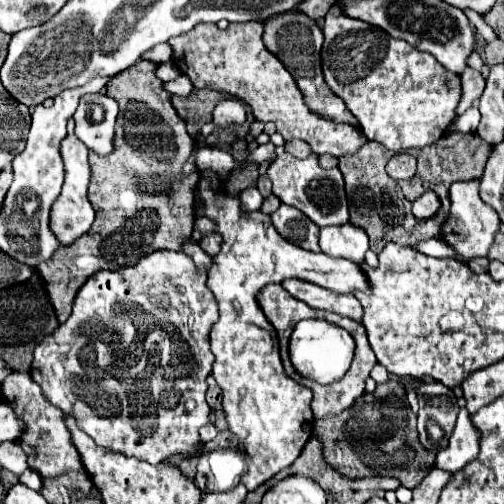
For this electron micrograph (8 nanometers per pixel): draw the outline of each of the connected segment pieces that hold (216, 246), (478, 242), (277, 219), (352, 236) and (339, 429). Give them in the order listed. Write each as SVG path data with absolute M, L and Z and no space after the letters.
M214 233L211 236L203 236L201 241L204 241L203 245L207 245L207 253L210 256L214 257L220 251L222 237L218 233Z
M466 180L466 182L454 182L450 186L450 216L444 224L444 230L440 232L440 240L454 246L462 258L462 262L474 258L474 256L486 256L490 252L490 246L494 244L494 236L500 230L500 218L492 206L482 202L478 194L478 180Z
M280 204L280 208L270 214L270 218L284 240L304 250L318 252L318 226L308 216L302 216L300 210L288 204Z
M352 224L328 226L320 230L320 248L332 258L346 258L362 264L364 254L368 252L368 236Z
M390 378L376 386L374 394L366 394L356 406L344 414L314 422L314 436L322 442L322 456L336 472L346 478L394 476L406 488L414 488L434 468L434 454L428 454L418 442L416 414L410 410L402 384Z

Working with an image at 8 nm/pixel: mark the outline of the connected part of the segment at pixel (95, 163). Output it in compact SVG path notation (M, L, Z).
M140 60L136 62L136 66L112 76L106 82L106 94L118 102L120 112L116 122L116 150L104 158L90 152L92 180L88 188L88 200L96 210L96 220L84 236L80 236L70 246L62 246L48 262L36 268L46 280L48 296L56 306L60 322L68 320L76 292L92 274L100 270L122 270L126 266L134 266L140 258L144 258L144 254L152 254L156 250L180 250L180 238L192 234L192 182L196 182L196 172L182 180L180 170L194 148L194 140L186 130L186 120L172 106L172 94L164 90L164 82L156 76L156 68L158 64L150 60Z

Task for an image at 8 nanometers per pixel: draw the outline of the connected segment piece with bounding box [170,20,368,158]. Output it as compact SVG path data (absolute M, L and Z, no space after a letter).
M254 20L236 22L236 24L230 24L226 30L220 30L216 24L200 24L192 32L178 36L178 38L172 38L170 44L174 48L174 62L178 64L178 68L184 74L188 74L192 78L196 88L222 90L222 92L236 96L240 102L244 102L252 108L256 120L274 122L276 132L282 134L284 140L300 138L300 140L310 144L314 154L332 154L332 156L338 156L338 158L342 154L356 154L368 142L368 138L362 134L362 130L356 128L356 124L328 120L328 118L312 112L304 104L304 96L302 96L296 80L292 78L292 74L280 64L280 60L276 56L272 56L272 52L266 50L266 46L262 42L262 24L260 22L254 22Z

